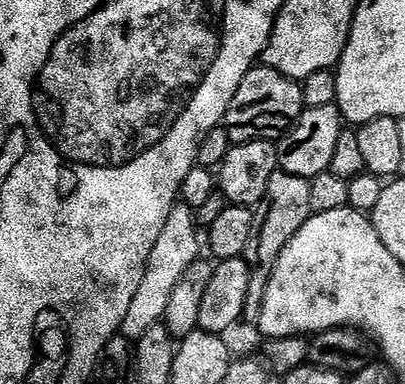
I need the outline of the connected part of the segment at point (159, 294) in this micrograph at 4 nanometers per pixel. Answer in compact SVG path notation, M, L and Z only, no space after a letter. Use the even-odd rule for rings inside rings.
M175 204L168 212L168 220L160 232L160 240L156 240L156 244L152 248L152 256L148 256L144 280L140 280L140 289L136 291L136 297L133 298L132 304L128 308L128 316L124 316L122 321L121 337L136 340L140 336L144 336L144 332L148 332L148 328L159 325L165 319L168 296L172 296L172 288L176 288L176 284L180 284L180 276L184 276L184 272L188 272L188 268L192 268L192 264L199 261L198 233L200 233L200 227L196 221L195 211L191 210L189 206Z

